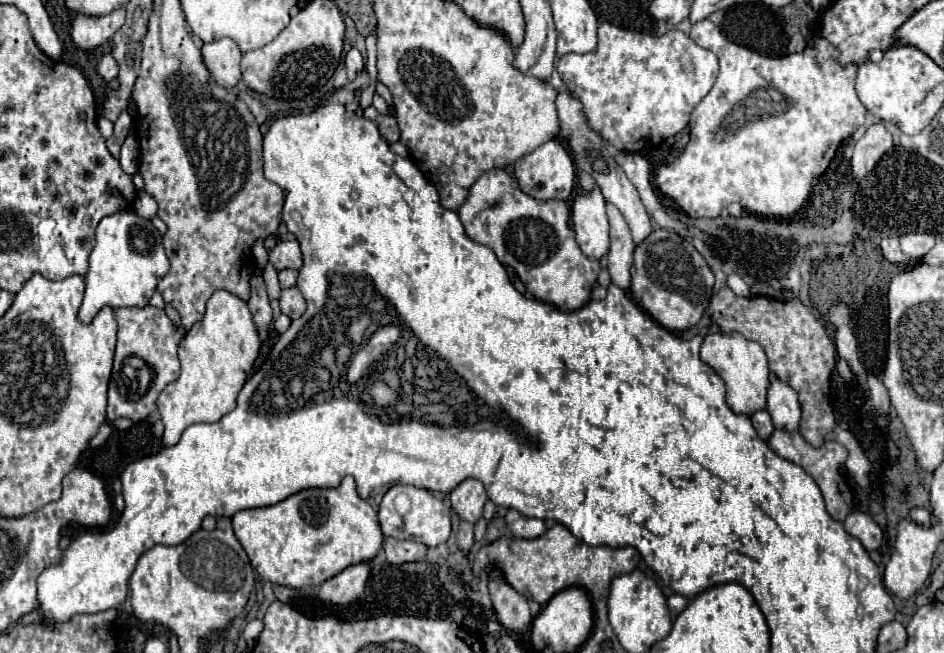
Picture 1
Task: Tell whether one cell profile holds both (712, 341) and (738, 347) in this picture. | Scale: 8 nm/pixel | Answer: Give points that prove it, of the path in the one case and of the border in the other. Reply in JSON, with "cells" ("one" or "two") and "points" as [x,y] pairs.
{"cells":"one","points":[[726,341]]}

